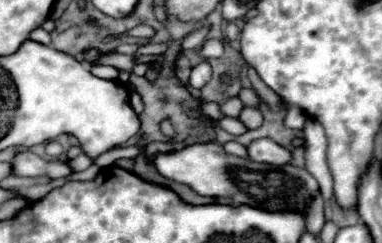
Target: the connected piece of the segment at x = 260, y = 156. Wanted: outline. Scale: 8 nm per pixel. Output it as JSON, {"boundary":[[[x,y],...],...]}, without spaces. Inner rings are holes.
{"boundary":[[[253,140],[247,146],[247,156],[253,162],[265,162],[265,164],[273,164],[273,166],[283,166],[289,162],[291,152],[279,144],[275,144],[273,140]]]}

